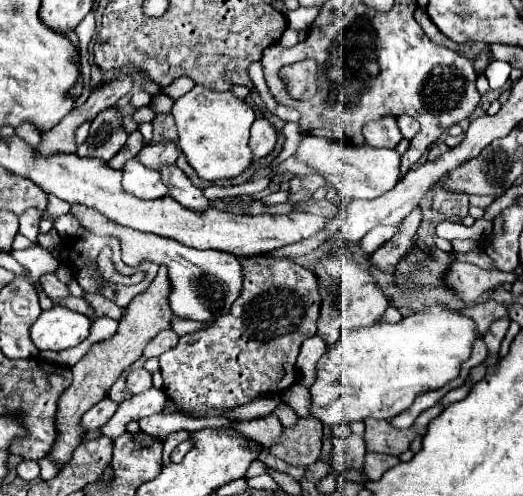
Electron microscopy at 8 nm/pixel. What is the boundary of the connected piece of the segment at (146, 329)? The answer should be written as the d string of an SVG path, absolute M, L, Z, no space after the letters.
M160 268L156 280L152 282L152 286L144 294L138 294L130 302L126 316L120 320L118 332L108 340L92 344L92 348L84 354L84 358L78 364L72 366L74 382L72 382L72 386L68 390L64 390L64 394L58 400L58 410L56 410L56 416L54 416L54 426L56 426L58 434L56 434L56 440L54 440L52 448L46 454L60 468L64 468L64 464L72 458L72 452L76 450L76 446L82 442L82 436L86 434L86 430L80 424L82 416L96 402L100 402L104 396L108 396L108 390L120 378L120 374L126 372L142 356L144 346L158 332L168 330L168 318L172 316L172 310L168 310L168 290L170 290L170 286L168 286L166 270Z

